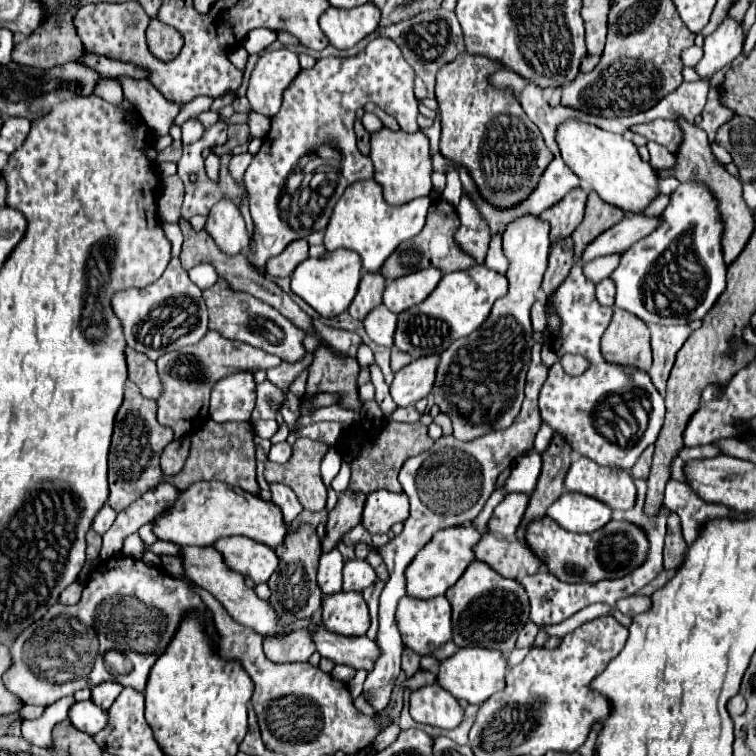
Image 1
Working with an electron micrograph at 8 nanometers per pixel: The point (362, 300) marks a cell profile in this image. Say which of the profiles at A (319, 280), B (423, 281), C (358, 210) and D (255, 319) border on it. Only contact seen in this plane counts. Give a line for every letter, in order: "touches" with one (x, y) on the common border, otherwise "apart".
A: touches (356, 291)
B: touches (383, 292)
C: touches (370, 272)
D: apart

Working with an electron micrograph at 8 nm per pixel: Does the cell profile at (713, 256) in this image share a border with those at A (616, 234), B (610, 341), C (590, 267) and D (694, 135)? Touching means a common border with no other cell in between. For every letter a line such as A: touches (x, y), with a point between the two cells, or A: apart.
A: touches (645, 236)
B: touches (631, 314)
C: touches (617, 266)
D: touches (718, 214)

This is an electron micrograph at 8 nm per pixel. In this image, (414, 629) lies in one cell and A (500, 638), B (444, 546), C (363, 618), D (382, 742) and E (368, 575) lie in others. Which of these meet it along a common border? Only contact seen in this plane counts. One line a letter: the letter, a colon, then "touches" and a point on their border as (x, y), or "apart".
A: touches (450, 615)
B: touches (424, 599)
C: apart
D: apart
E: apart

